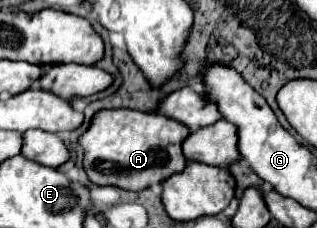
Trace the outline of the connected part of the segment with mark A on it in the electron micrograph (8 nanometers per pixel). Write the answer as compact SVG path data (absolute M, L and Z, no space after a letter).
M105 109L95 113L91 127L81 135L79 143L85 149L83 167L89 179L97 185L113 185L127 191L143 191L153 183L161 183L173 173L185 169L183 141L191 129L181 127L159 113L143 113L135 109Z

